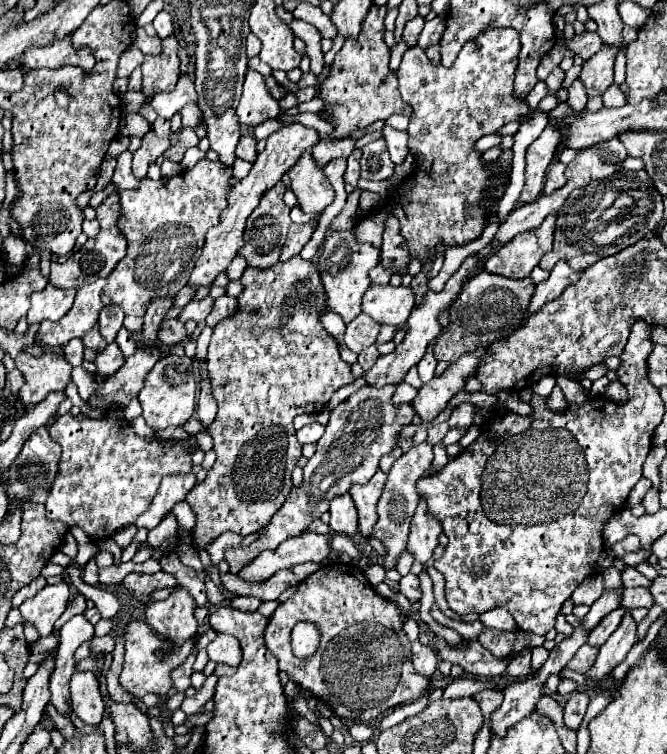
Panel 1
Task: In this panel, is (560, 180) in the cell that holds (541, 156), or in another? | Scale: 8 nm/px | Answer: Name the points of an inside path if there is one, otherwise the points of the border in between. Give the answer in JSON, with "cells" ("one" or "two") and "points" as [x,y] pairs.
{"cells":"two","points":[[543,194],[543,184],[545,183],[547,170],[549,169],[549,166],[553,163],[553,160],[557,159]]}

